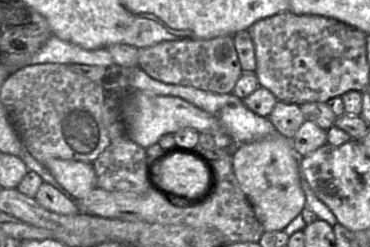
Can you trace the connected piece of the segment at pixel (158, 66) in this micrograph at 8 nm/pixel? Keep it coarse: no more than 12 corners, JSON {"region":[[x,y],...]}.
{"region":[[232,36],[138,48],[151,78],[217,94],[243,74]]}

